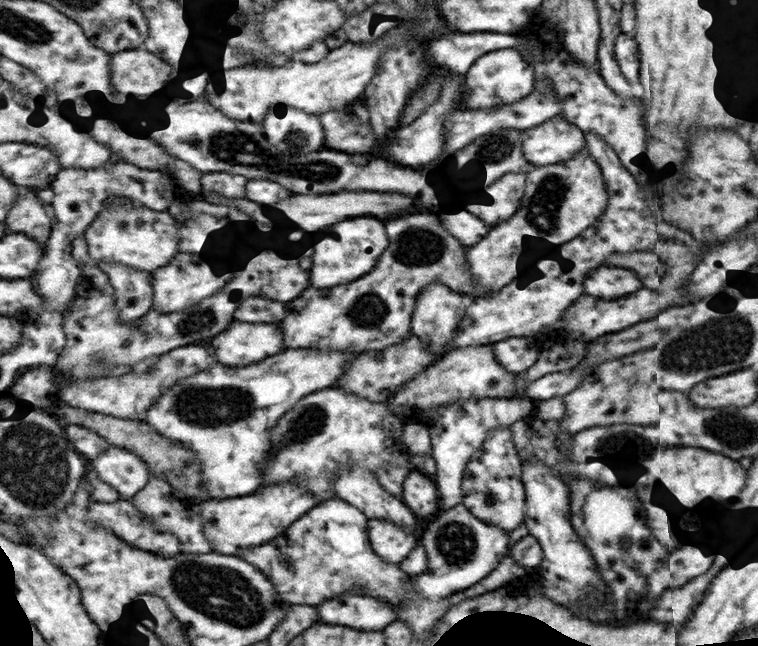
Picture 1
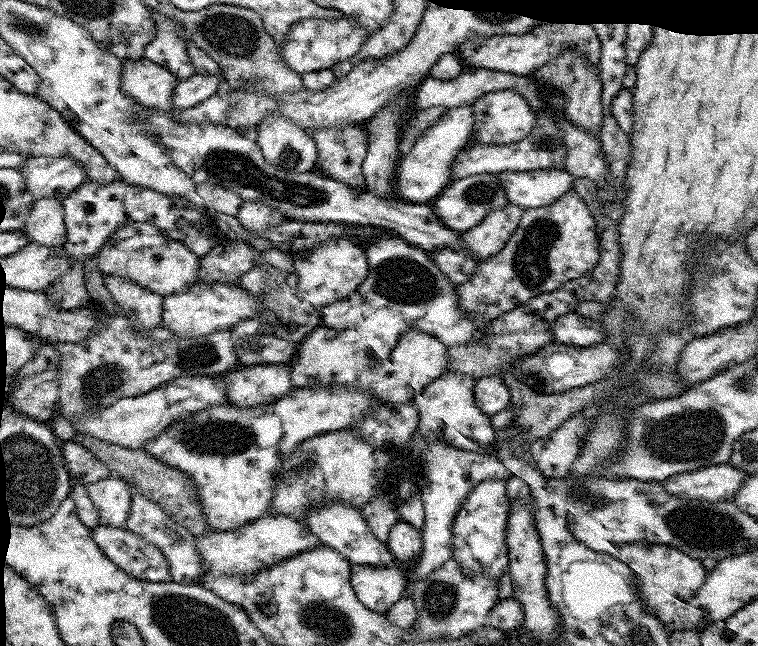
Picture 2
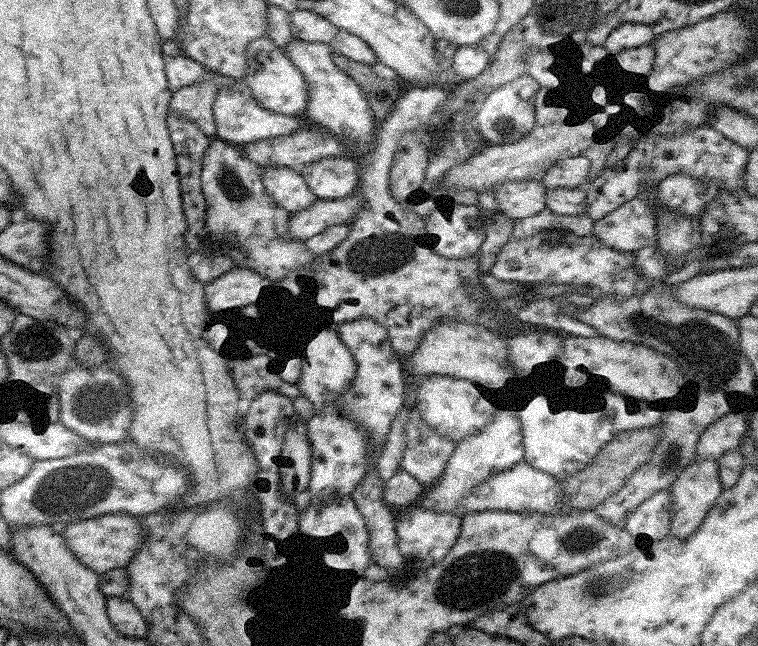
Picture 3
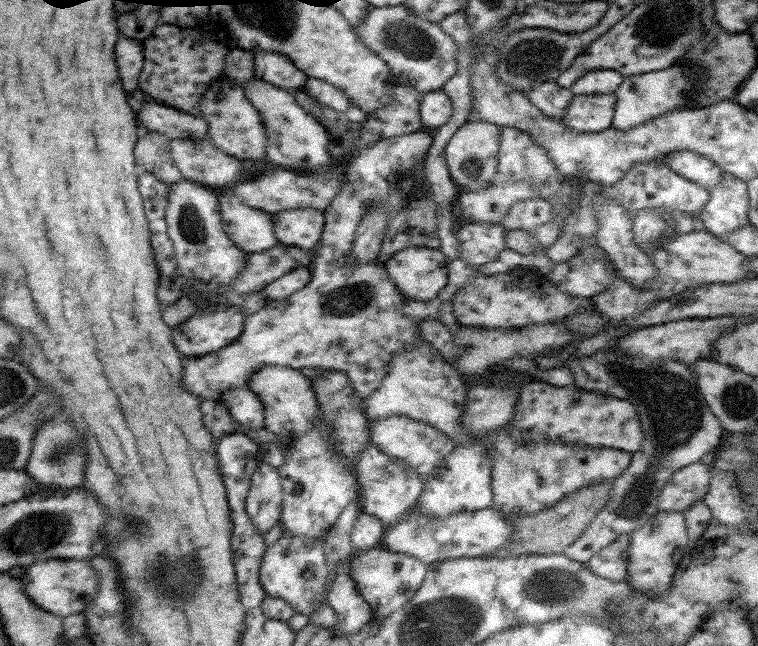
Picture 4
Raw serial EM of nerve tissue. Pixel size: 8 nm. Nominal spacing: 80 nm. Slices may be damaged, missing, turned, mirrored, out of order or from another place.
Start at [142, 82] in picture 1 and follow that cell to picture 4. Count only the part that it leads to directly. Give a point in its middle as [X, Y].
[588, 114]

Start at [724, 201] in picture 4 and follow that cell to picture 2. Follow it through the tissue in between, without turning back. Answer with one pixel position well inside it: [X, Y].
[47, 225]

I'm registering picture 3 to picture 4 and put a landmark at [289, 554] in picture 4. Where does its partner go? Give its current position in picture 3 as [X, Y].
[323, 509]

